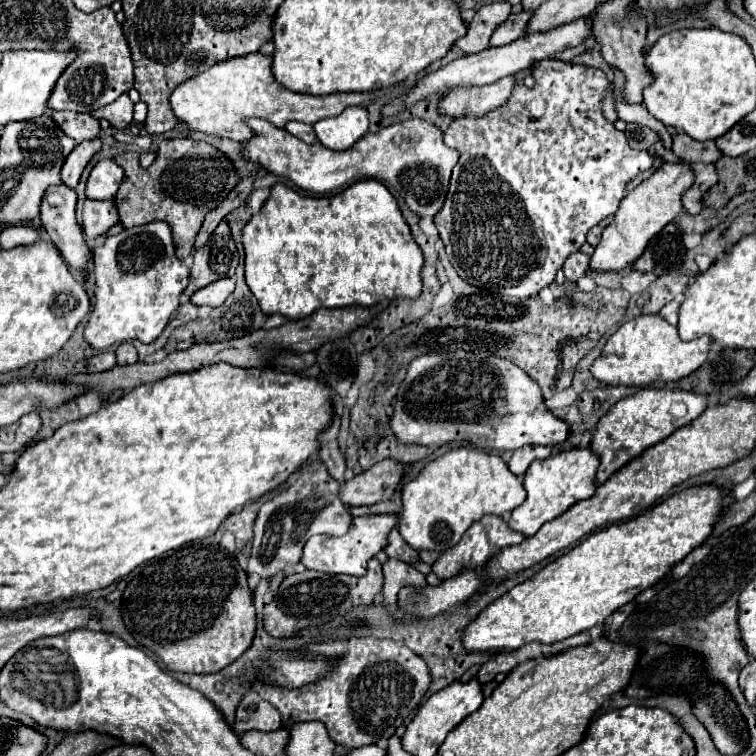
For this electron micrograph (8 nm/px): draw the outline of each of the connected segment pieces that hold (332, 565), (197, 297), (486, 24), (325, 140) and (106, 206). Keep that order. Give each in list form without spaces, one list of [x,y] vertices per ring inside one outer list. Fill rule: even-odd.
[[[366,514],[354,518],[350,530],[344,536],[312,536],[306,546],[300,562],[308,570],[318,570],[326,574],[352,574],[352,576],[364,576],[366,564],[370,558],[374,558],[382,548],[388,544],[388,532],[398,522],[398,516],[394,514]]]
[[[224,278],[224,280],[216,280],[216,282],[196,290],[196,294],[192,294],[190,300],[196,306],[212,306],[212,308],[216,308],[216,306],[224,304],[224,300],[228,298],[228,294],[232,294],[232,290],[234,290],[234,280]]]
[[[492,2],[480,6],[468,26],[466,36],[462,36],[456,42],[456,46],[464,54],[482,52],[484,48],[488,48],[488,38],[492,36],[492,30],[496,30],[496,26],[500,26],[500,22],[504,22],[510,16],[510,10],[510,2]]]
[[[348,106],[340,116],[316,122],[314,132],[326,148],[346,150],[368,132],[368,112],[360,106]]]
[[[86,200],[82,210],[82,230],[88,238],[102,236],[110,226],[118,222],[116,206],[112,200]]]

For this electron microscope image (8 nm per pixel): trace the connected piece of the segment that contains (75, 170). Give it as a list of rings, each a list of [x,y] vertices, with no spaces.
[[[92,138],[92,140],[84,140],[80,142],[66,158],[64,166],[62,166],[62,182],[70,188],[76,188],[86,164],[90,162],[90,158],[102,148],[102,138]]]

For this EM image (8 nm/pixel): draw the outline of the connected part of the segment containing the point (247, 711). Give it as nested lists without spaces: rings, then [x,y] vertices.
[[[248,690],[246,696],[240,700],[238,710],[236,710],[236,722],[234,730],[238,734],[244,734],[248,730],[278,730],[282,728],[280,724],[280,712],[266,700],[256,694],[256,690]]]

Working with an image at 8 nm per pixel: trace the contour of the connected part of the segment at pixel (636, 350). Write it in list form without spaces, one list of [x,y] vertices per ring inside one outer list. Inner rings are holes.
[[[642,314],[622,324],[606,342],[602,354],[592,364],[592,376],[606,384],[624,386],[650,386],[656,380],[672,382],[692,374],[706,362],[710,350],[710,336],[700,336],[690,342],[682,342],[676,326],[668,324],[658,314]]]

